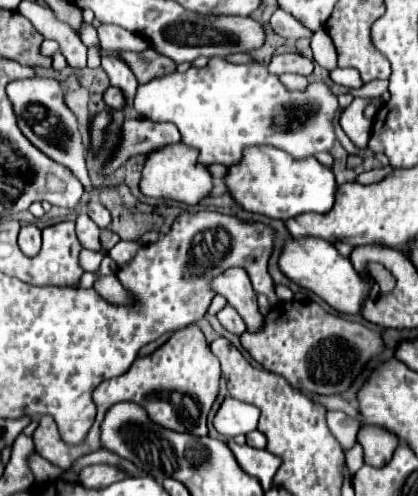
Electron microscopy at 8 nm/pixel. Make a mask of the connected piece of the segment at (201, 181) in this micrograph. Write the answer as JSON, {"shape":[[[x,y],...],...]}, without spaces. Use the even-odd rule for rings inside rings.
{"shape":[[[175,142],[147,154],[147,160],[141,172],[139,190],[143,196],[149,196],[149,198],[165,198],[165,200],[175,200],[183,204],[197,204],[211,190],[211,174],[203,164],[197,162],[197,150],[193,150],[183,142]]]}

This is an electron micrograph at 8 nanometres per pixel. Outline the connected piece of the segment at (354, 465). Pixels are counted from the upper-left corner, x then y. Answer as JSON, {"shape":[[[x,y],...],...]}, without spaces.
{"shape":[[[357,442],[353,444],[353,448],[345,450],[345,462],[347,462],[349,474],[353,476],[353,474],[359,470],[359,444],[357,444]]]}

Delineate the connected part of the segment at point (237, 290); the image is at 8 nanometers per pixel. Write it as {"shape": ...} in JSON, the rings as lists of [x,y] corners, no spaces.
{"shape":[[[229,268],[227,272],[213,278],[211,286],[239,312],[247,326],[247,332],[257,332],[261,330],[261,326],[265,326],[265,320],[257,308],[257,294],[253,294],[253,286],[245,270]]]}

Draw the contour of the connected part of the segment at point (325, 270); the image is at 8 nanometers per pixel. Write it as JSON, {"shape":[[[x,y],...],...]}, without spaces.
{"shape":[[[305,236],[303,240],[289,238],[279,256],[279,270],[291,282],[315,292],[321,300],[325,300],[337,312],[357,314],[361,310],[361,302],[369,294],[369,284],[355,272],[349,258],[343,258],[333,248],[331,242],[325,242],[321,238],[309,238],[309,236]]]}

